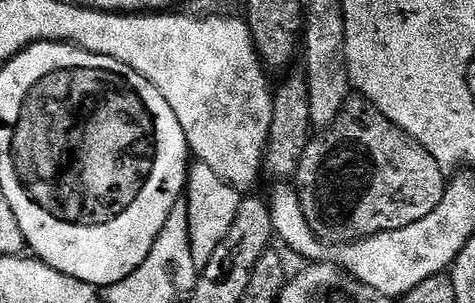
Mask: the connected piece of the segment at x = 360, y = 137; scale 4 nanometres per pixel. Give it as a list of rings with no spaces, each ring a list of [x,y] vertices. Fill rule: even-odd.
[[[347,100],[342,114],[325,126],[319,137],[317,134],[307,143],[296,174],[296,188],[304,207],[304,219],[308,219],[308,227],[312,227],[314,234],[327,243],[357,241],[377,233],[412,227],[412,223],[420,223],[420,219],[432,215],[432,211],[440,207],[448,184],[442,165],[436,163],[436,159],[432,159],[432,155],[416,143],[416,139],[393,125],[372,102],[354,100]]]

